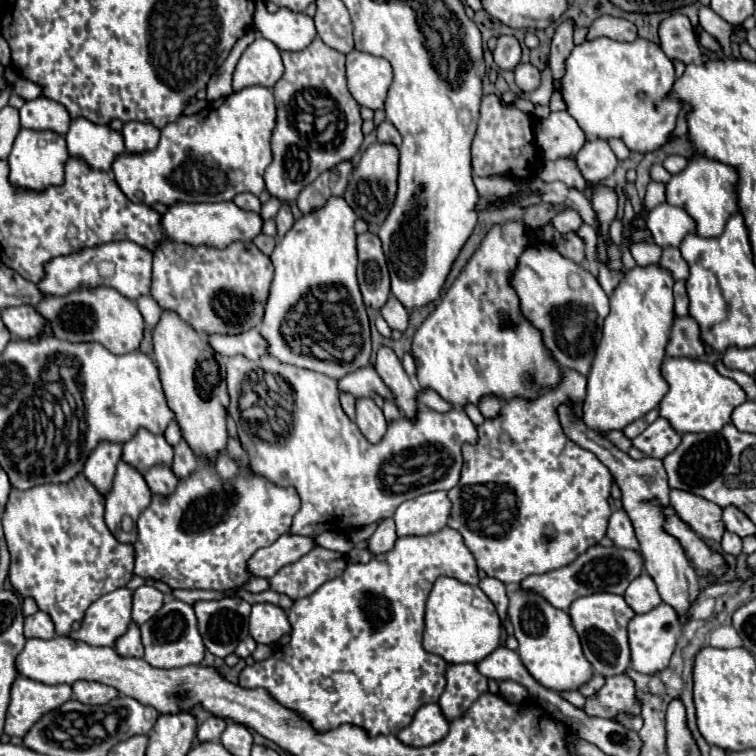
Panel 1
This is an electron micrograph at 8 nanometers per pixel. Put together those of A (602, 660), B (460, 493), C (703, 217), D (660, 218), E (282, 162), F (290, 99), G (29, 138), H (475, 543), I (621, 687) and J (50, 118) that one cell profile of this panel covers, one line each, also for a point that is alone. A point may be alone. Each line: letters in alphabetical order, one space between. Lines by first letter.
A
B H
C
D
E F
G
I
J

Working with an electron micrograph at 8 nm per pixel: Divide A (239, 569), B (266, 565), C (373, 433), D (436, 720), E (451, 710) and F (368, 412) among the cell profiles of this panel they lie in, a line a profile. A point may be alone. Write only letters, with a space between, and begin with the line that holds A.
A
B
C F
D
E

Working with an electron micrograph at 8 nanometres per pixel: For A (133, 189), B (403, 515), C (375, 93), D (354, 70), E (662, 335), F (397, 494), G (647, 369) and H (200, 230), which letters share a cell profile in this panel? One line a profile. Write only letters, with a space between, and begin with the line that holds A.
A
B
C D
E G
F
H

